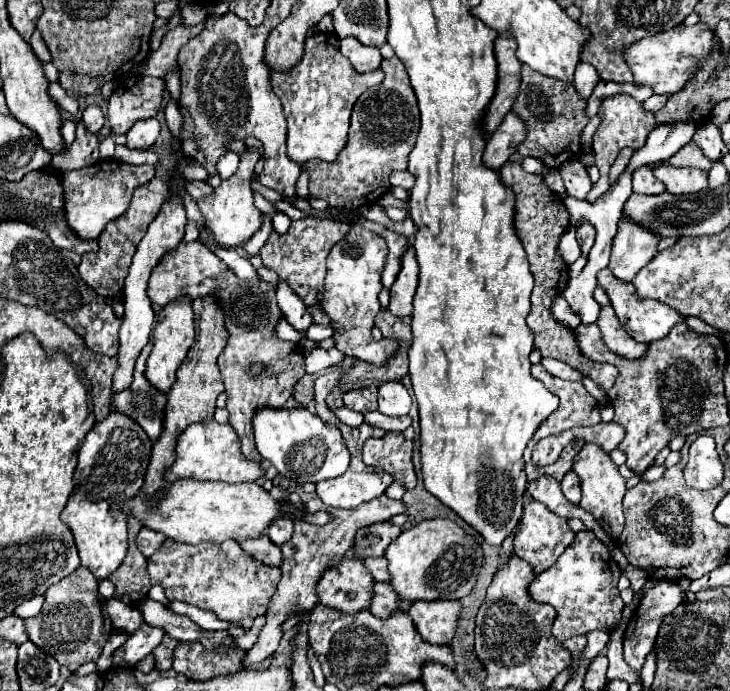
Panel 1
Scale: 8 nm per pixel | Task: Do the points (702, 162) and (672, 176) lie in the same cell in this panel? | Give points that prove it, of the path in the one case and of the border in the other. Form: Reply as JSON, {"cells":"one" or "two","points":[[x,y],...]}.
{"cells":"two","points":[[654,167],[662,165],[671,165],[676,167],[695,167],[698,169],[705,169],[706,171],[709,171]]}

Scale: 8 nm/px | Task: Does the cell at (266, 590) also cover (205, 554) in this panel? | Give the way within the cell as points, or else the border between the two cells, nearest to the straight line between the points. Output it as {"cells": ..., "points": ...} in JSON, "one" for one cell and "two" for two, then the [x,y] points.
{"cells":"one","points":[[235,577]]}

